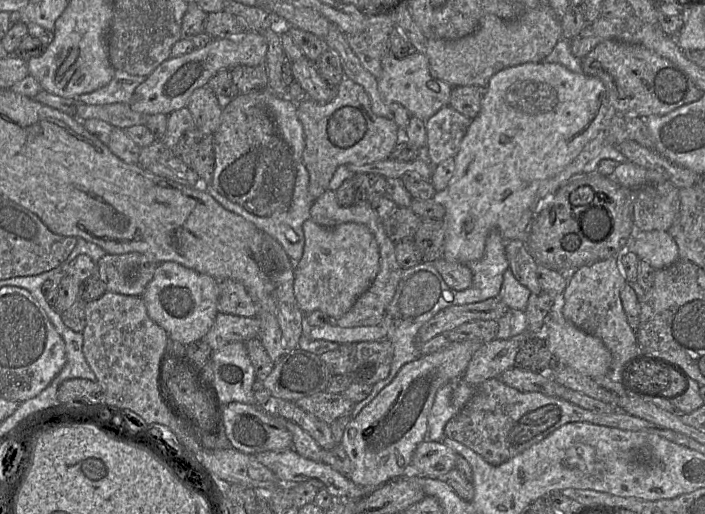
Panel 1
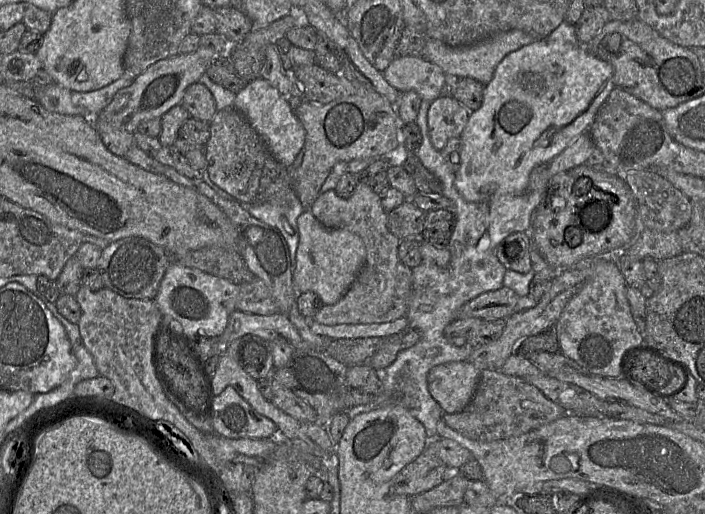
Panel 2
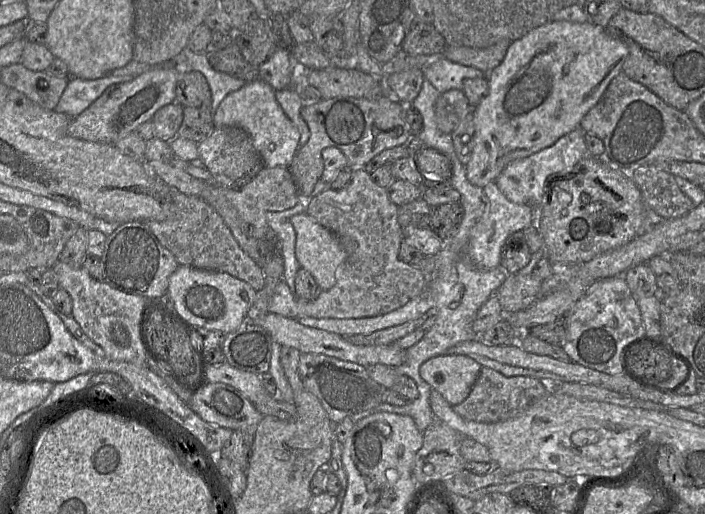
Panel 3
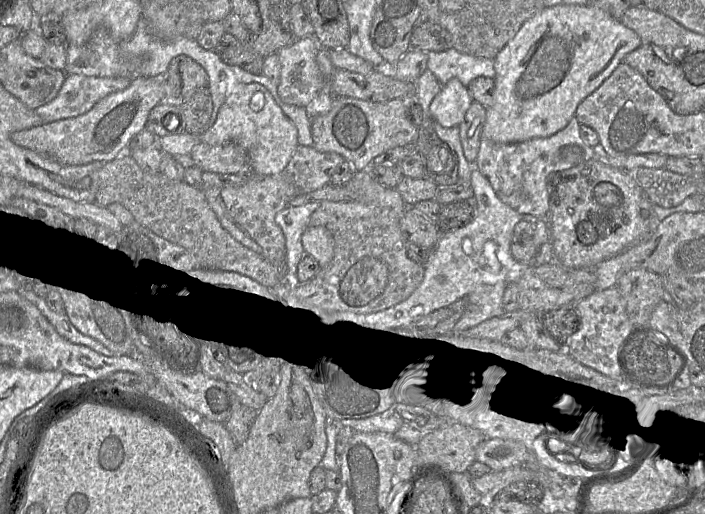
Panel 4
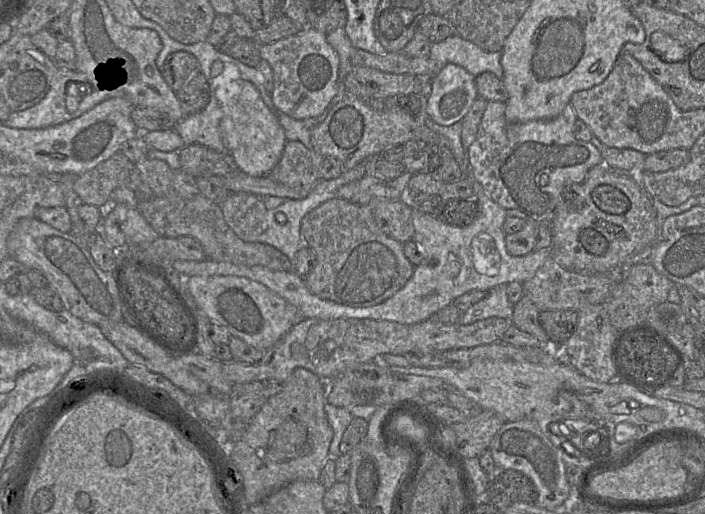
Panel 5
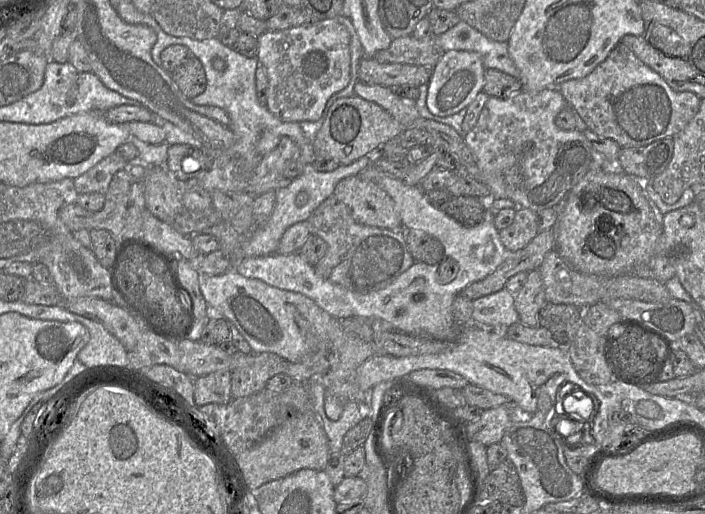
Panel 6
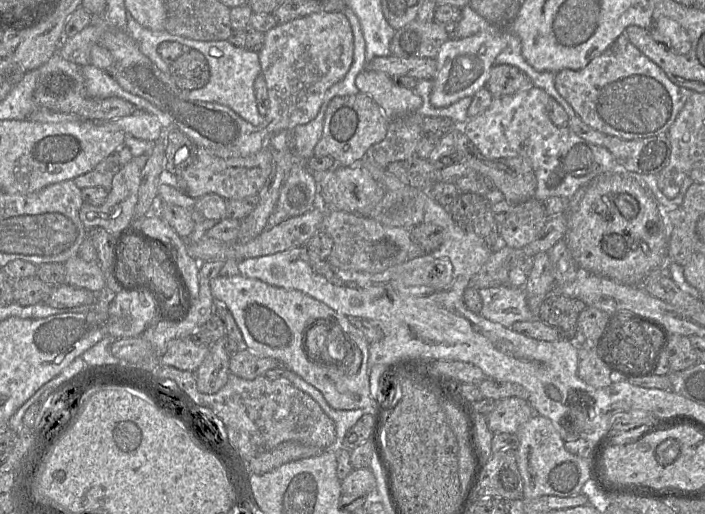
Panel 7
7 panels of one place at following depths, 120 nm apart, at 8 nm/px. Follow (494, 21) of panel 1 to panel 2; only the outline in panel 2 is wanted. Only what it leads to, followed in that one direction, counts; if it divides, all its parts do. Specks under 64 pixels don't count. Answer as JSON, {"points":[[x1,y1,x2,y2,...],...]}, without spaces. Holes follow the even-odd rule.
{"points":[[521,30,500,32,469,46,450,46,440,40,428,38,422,56,440,67,446,75,473,78,485,86,492,80,497,65,507,54,531,44,538,38]]}

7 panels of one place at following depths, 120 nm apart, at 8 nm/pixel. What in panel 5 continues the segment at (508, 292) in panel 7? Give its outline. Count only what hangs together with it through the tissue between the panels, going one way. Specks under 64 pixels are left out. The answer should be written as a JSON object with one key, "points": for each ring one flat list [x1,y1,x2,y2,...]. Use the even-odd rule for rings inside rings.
{"points":[[500,284,490,289,486,296,470,306,458,323,471,324,489,317,512,319,514,304,507,296,507,284]]}

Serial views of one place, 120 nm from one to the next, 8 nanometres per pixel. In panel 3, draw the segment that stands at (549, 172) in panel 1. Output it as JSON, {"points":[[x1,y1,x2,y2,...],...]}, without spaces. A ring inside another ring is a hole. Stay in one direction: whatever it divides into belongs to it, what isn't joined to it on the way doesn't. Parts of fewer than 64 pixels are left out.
{"points":[[553,19,544,25,532,29,523,37,511,42,502,62,487,74,489,85,488,95,478,106,471,110,475,131,471,159,465,166,468,181,475,186,483,188,490,182,495,182,496,178,511,162,528,157,544,148,550,147,560,137,579,128,582,118,601,99,611,80,622,72,623,63,628,54,628,47,623,41,610,36,606,32,605,27,595,25,589,21,576,23]]}

